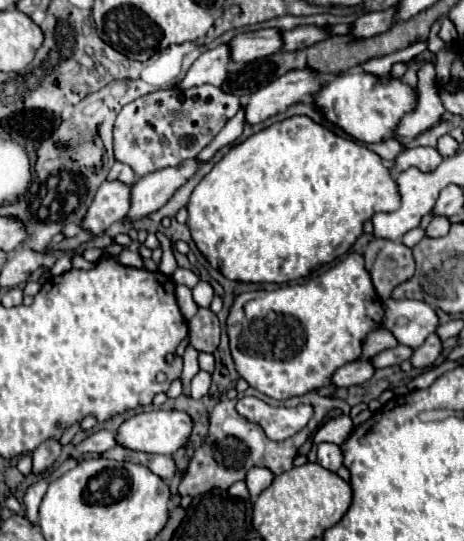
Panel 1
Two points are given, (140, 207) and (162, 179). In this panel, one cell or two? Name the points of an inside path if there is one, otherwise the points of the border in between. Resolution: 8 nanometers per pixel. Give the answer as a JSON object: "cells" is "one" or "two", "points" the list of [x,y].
{"cells":"one","points":[[150,200]]}

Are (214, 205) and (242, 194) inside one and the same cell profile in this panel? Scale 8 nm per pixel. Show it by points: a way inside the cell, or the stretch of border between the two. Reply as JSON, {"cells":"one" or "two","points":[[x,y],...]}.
{"cells":"one","points":[[227,197]]}

